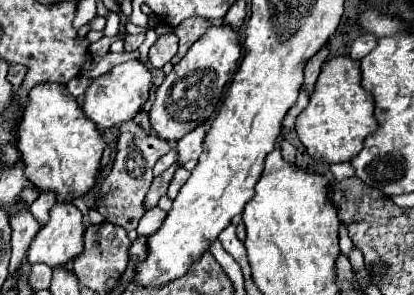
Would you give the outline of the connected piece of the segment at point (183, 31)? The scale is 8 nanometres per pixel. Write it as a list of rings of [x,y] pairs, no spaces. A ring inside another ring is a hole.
[[[190,17],[190,19],[184,19],[174,31],[180,39],[180,49],[178,53],[172,57],[172,63],[178,63],[186,51],[192,47],[192,43],[196,43],[206,31],[208,27],[212,27],[212,21],[210,19],[204,19],[204,17]]]

